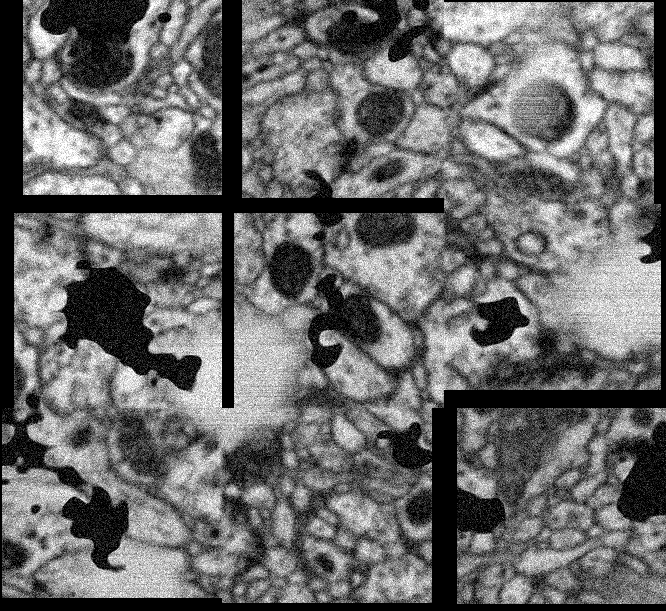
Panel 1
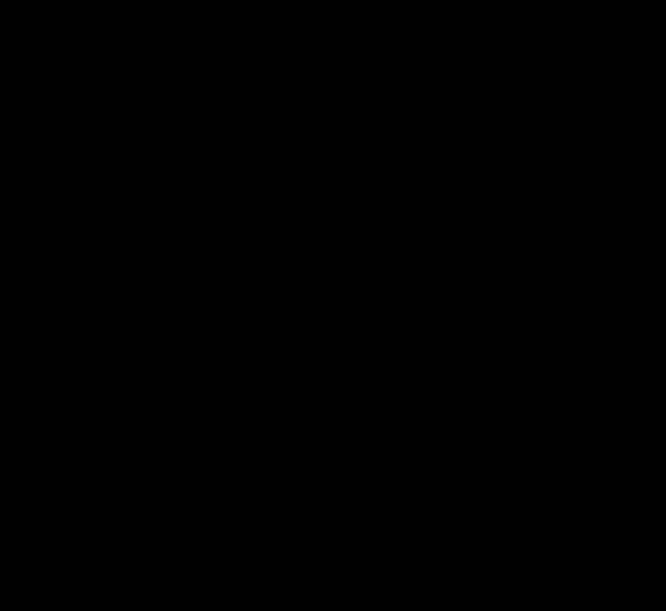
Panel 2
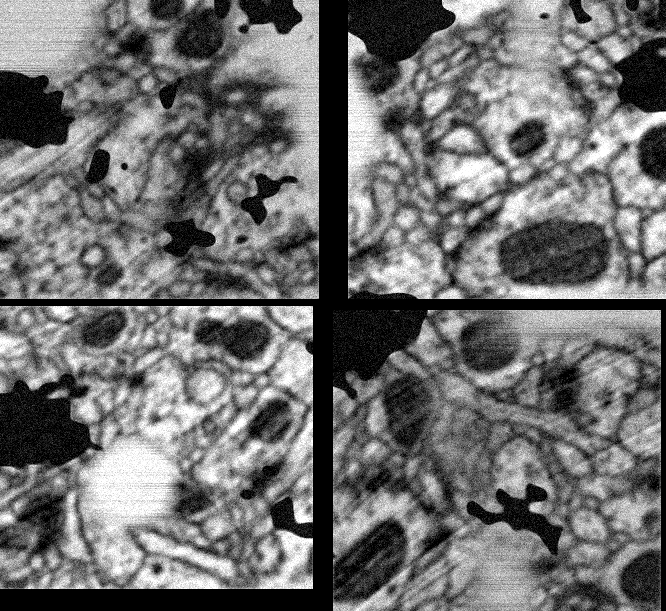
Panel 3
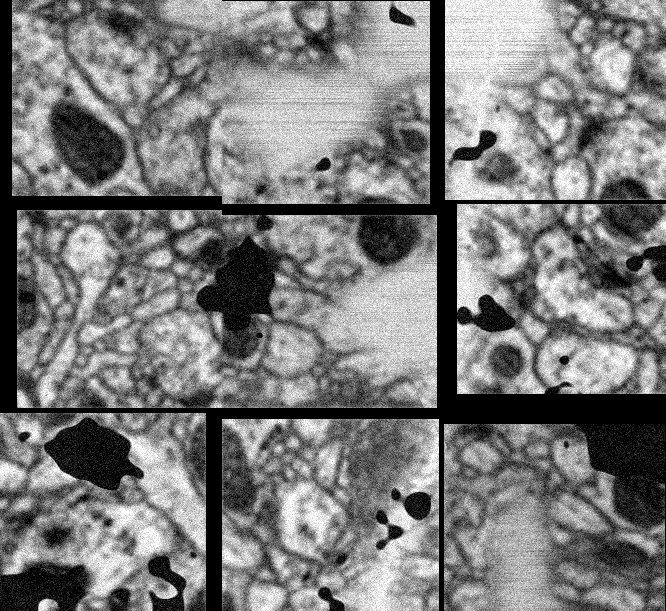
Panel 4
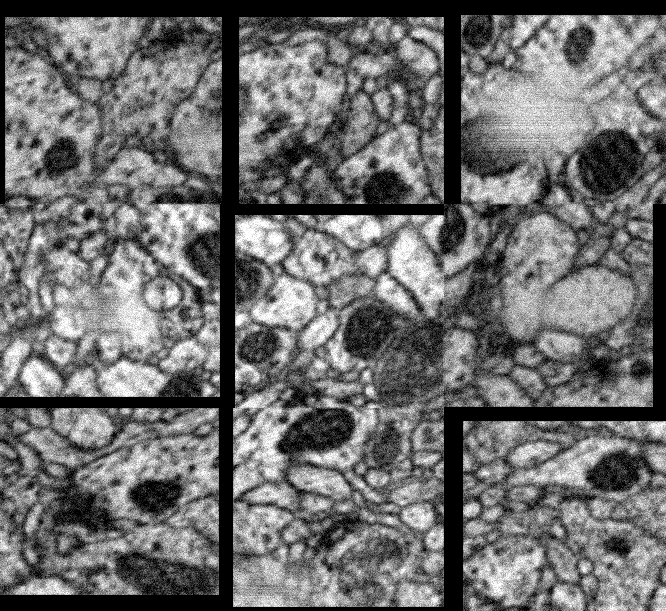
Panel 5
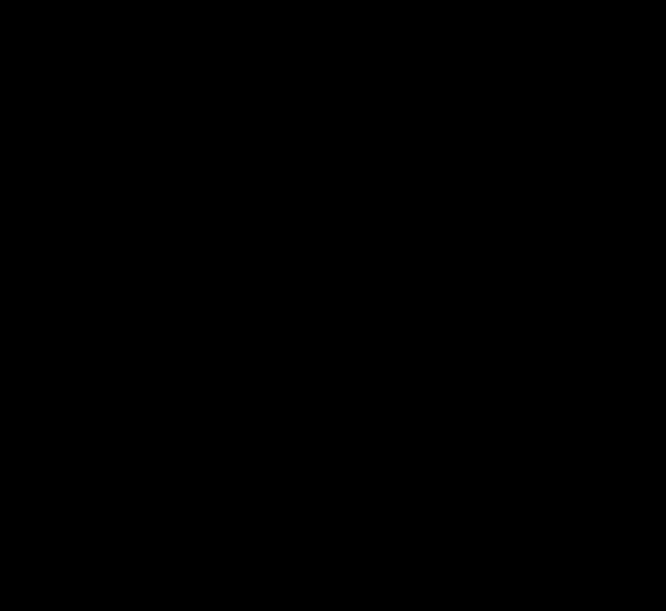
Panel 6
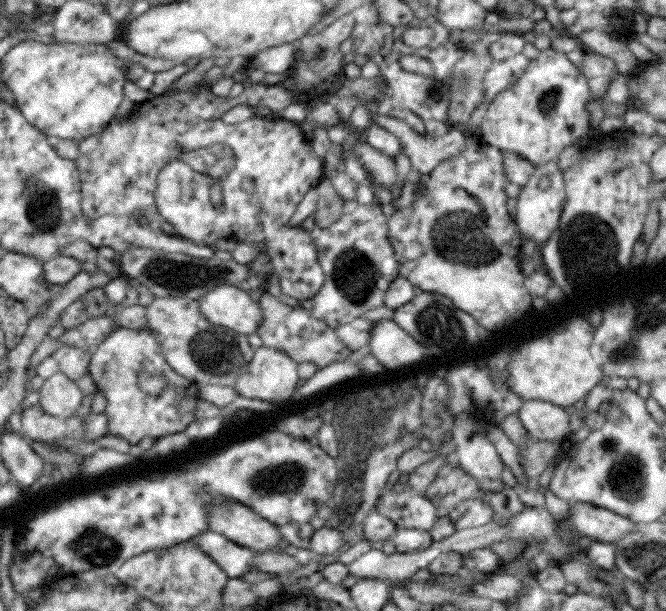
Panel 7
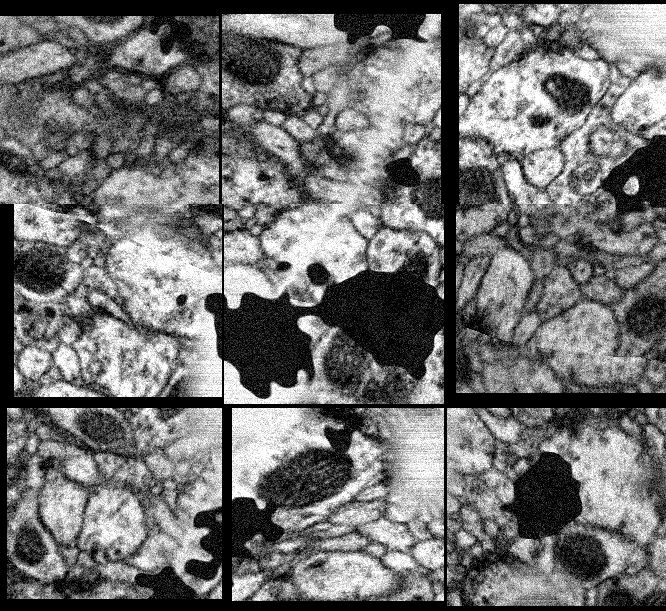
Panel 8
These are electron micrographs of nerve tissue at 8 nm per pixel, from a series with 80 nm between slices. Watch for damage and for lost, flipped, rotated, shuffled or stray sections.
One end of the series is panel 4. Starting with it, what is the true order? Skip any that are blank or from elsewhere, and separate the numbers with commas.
4, 1, 7, 5, 3, 8

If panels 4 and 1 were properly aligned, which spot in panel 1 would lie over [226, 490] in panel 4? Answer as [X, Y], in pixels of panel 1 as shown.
[135, 462]

